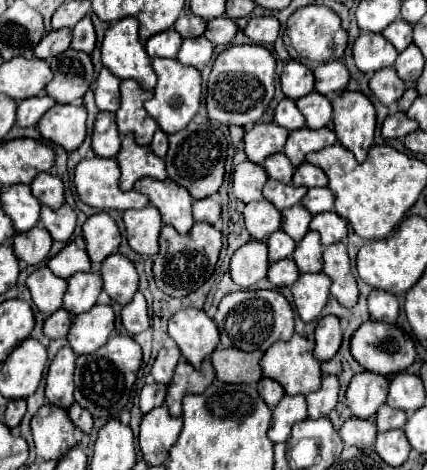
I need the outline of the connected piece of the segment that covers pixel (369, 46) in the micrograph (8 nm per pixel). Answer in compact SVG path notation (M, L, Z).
M363 32L353 44L355 66L365 74L371 74L379 68L393 66L395 58L397 58L397 50L381 34Z

